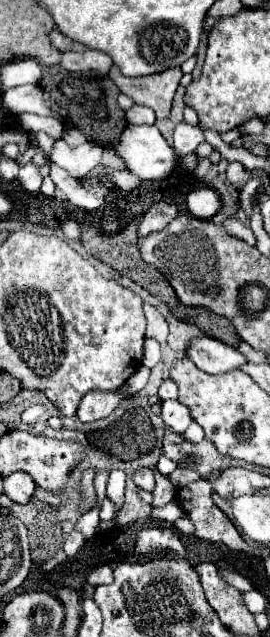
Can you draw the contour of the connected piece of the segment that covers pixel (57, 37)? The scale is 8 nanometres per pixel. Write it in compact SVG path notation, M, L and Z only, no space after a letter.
M57 28L51 32L51 44L57 48L57 50L61 50L61 52L83 52L83 50L87 50L83 44L79 44L79 42L73 42L73 40L69 40L67 36L63 36Z

